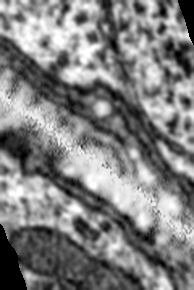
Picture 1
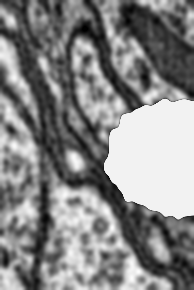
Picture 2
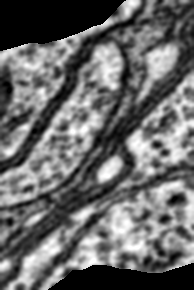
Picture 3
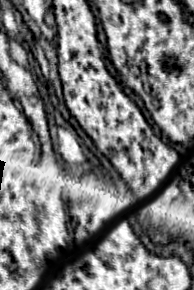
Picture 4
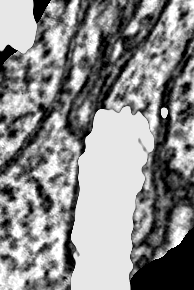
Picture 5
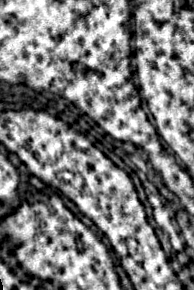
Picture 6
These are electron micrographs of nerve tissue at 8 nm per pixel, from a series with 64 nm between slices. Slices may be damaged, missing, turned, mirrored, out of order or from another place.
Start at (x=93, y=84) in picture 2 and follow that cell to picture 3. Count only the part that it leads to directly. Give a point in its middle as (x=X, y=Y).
(x=72, y=131)

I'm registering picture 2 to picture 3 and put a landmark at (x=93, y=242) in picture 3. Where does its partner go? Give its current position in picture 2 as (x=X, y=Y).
(x=6, y=112)

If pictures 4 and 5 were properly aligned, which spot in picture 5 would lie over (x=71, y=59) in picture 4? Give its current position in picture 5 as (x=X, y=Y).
(x=140, y=68)

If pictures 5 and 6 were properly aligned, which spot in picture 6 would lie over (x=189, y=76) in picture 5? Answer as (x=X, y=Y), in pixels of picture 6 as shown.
(x=102, y=260)

